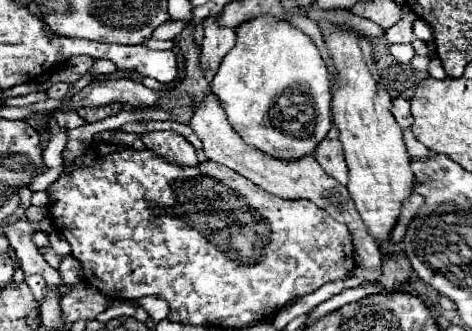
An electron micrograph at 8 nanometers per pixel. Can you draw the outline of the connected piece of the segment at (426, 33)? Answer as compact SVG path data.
M415 19L415 21L413 21L413 33L415 33L417 39L421 39L421 41L425 41L425 43L431 41L431 37L433 37L429 23L425 23L423 19Z

